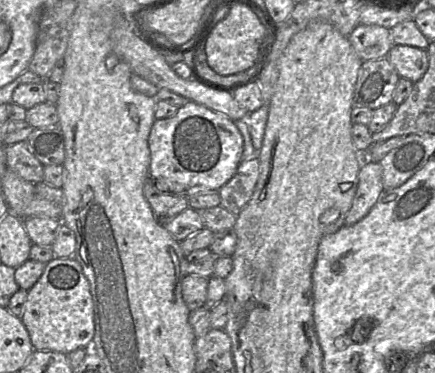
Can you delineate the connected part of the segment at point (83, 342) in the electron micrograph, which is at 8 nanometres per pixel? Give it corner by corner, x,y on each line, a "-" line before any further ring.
74,257
53,258
45,265
41,277
27,293
21,321
29,333
34,350
69,354
81,348
92,349
95,333
94,304
89,281
84,275
81,265

